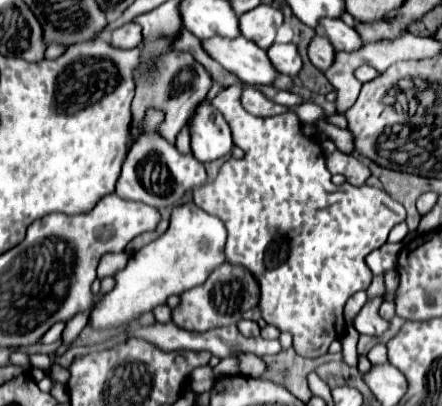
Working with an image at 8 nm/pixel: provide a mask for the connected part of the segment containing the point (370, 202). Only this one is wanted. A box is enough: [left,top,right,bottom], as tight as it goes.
[193,86,405,358]

